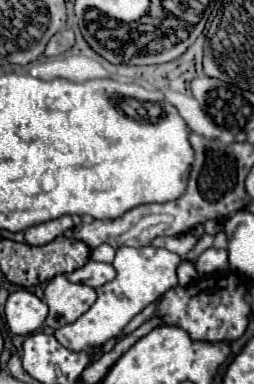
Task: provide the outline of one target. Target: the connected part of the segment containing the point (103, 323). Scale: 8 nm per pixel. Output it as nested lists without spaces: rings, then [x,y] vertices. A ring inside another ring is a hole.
[[[119,247],[113,267],[117,271],[117,277],[101,287],[97,287],[97,301],[93,307],[83,313],[75,323],[69,323],[61,329],[55,331],[57,341],[71,349],[71,351],[87,351],[95,345],[101,345],[109,341],[111,337],[119,335],[121,329],[137,315],[141,313],[149,303],[159,299],[159,295],[167,293],[177,285],[177,275],[175,269],[181,263],[181,257],[167,251],[167,249],[157,249],[157,247]]]

